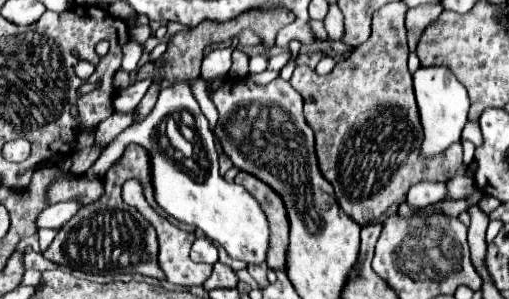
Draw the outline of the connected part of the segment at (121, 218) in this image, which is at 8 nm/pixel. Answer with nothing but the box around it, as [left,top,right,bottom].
[43,144,163,280]

